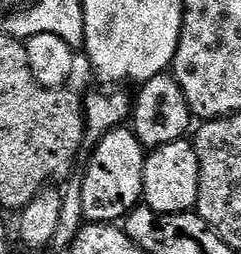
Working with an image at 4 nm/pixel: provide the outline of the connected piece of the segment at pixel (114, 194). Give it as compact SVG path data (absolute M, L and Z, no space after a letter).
M132 127L112 128L102 140L92 145L93 153L85 164L81 176L83 214L90 224L112 224L125 217L143 200L143 170L147 150L133 133Z

